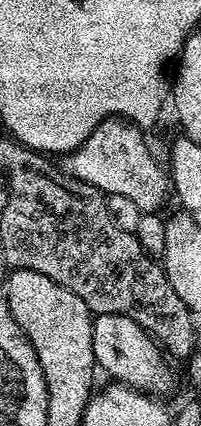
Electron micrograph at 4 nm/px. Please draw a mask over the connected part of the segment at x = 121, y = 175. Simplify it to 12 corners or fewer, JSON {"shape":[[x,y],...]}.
{"shape":[[108,117],[64,173],[157,212],[171,180],[145,132]]}

